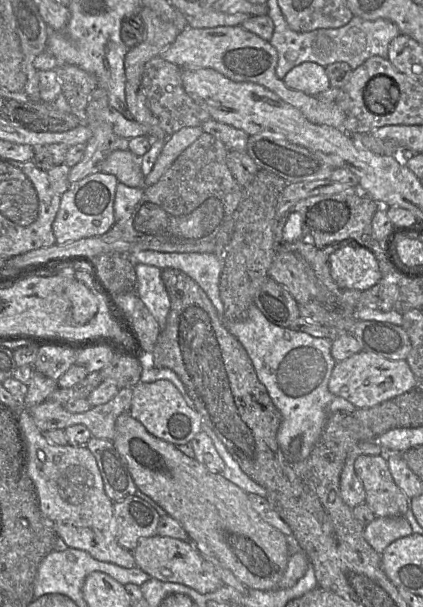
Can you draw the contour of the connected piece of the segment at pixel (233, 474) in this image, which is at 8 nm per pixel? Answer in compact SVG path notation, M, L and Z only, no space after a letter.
M203 424L202 430L211 438L217 452L225 463L225 468L221 474L227 480L243 489L246 493L254 493L266 498L266 489L254 482L242 471L215 432L207 424Z

